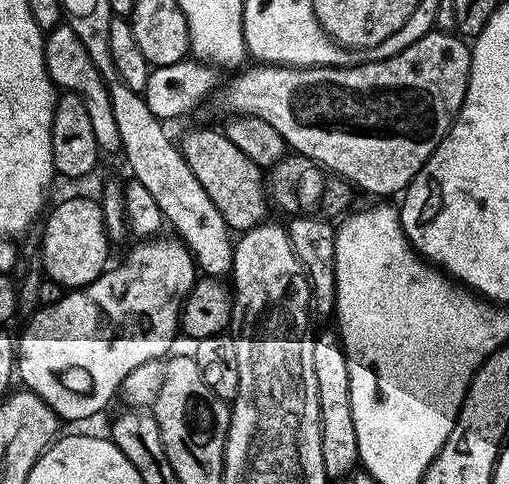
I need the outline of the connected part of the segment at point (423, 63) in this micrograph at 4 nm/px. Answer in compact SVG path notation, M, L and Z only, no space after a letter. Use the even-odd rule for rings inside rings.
M434 28L429 34L420 36L420 40L408 44L408 48L404 48L399 54L394 54L379 62L364 62L360 66L303 66L299 68L254 64L251 65L251 70L243 69L238 72L243 72L243 74L236 75L226 87L224 87L225 85L221 87L221 90L223 89L222 106L226 110L231 110L229 113L234 116L247 114L256 116L260 120L268 120L268 124L272 124L272 128L276 128L276 132L280 132L280 136L293 153L308 156L312 161L322 165L323 170L329 170L330 173L341 176L345 182L350 183L351 187L358 189L359 186L366 194L395 194L398 196L405 191L411 180L420 172L420 168L428 160L428 156L432 156L432 152L438 147L440 140L444 140L444 136L450 131L450 127L454 125L458 117L466 89L470 83L470 51L471 47L457 33Z

